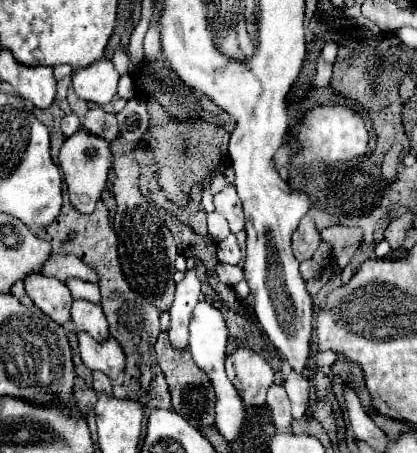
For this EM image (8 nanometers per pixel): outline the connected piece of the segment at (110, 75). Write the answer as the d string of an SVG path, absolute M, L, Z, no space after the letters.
M98 60L72 76L78 98L96 104L108 104L116 96L120 74L110 60Z

